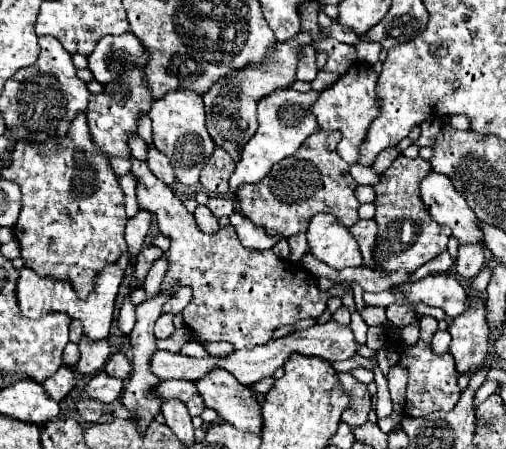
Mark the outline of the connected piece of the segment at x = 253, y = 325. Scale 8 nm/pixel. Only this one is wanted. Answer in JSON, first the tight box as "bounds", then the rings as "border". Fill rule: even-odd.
{"bounds":[131,158,345,348],"border":[[[135,158],[131,162],[133,162],[131,170],[139,178],[137,198],[139,198],[141,210],[149,210],[157,220],[159,232],[171,240],[171,246],[167,250],[167,264],[169,266],[167,266],[165,278],[161,282],[161,292],[163,294],[173,294],[175,284],[177,286],[187,286],[187,276],[193,276],[193,298],[183,308],[183,322],[201,340],[229,342],[233,348],[261,346],[261,344],[267,344],[271,340],[273,330],[277,330],[279,326],[295,324],[297,320],[303,320],[303,318],[319,318],[327,308],[327,298],[329,296],[339,296],[339,298],[343,296],[343,292],[345,292],[343,286],[321,292],[319,286],[309,278],[313,274],[309,274],[305,268],[293,264],[291,260],[275,256],[273,250],[257,252],[257,250],[241,248],[241,242],[239,242],[237,232],[235,232],[233,226],[219,228],[215,234],[201,232],[199,226],[195,224],[193,214],[187,212],[187,208],[173,194],[173,190],[167,184],[163,184],[157,176],[153,176],[153,172],[149,170],[149,166],[145,162],[139,162]]]}

